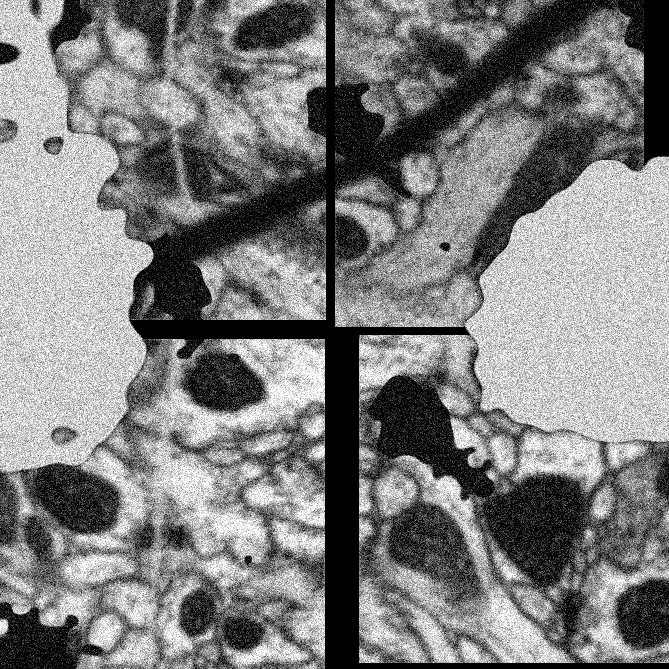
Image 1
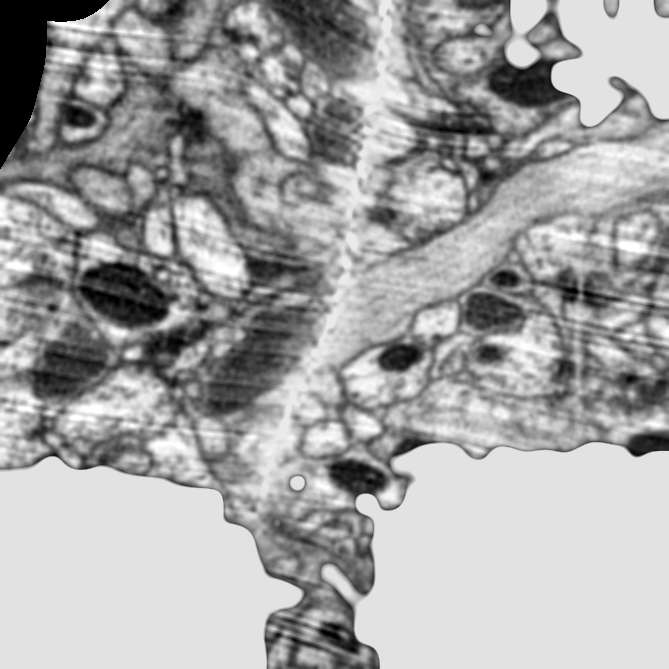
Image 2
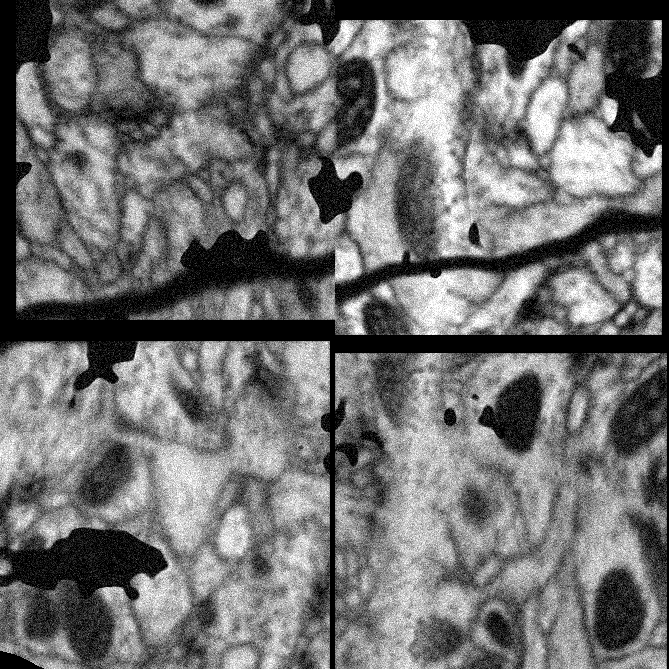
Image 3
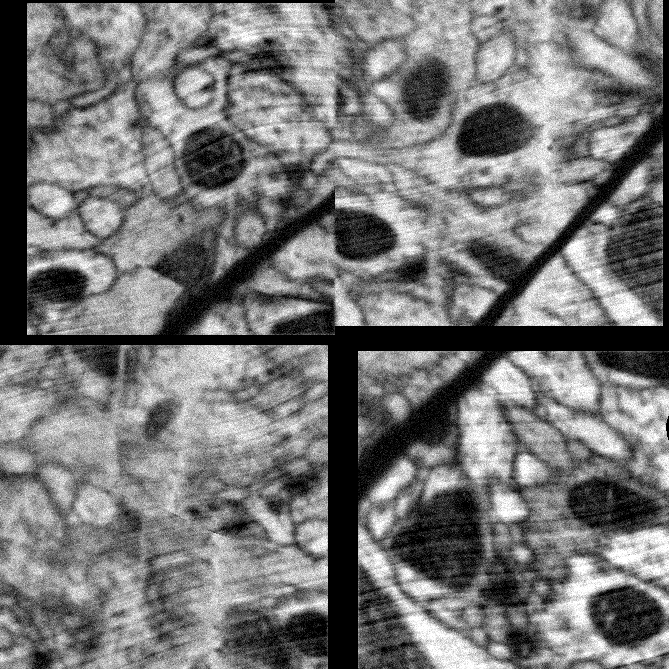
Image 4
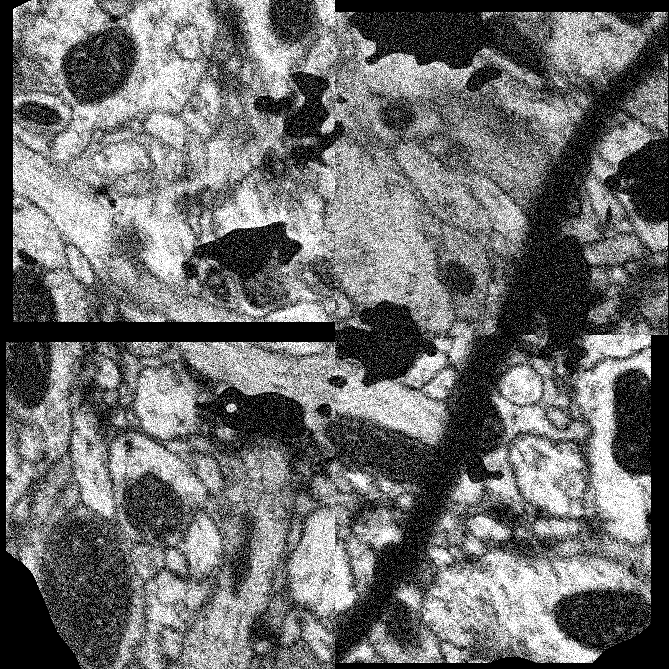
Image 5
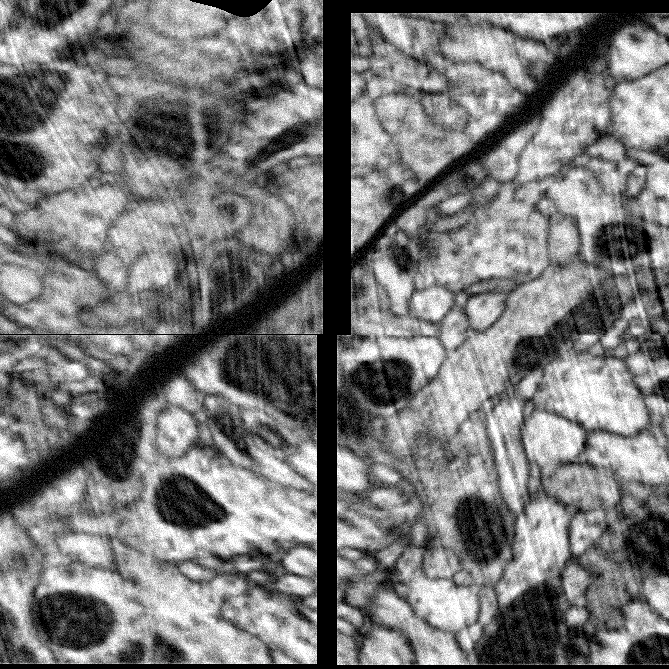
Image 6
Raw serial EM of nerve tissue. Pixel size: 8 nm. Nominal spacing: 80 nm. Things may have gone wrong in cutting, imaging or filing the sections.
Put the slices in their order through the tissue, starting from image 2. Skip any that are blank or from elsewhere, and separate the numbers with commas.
2, 5, 3, 4, 6, 1

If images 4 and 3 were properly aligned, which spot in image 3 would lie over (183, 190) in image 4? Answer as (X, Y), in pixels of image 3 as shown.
(355, 154)

